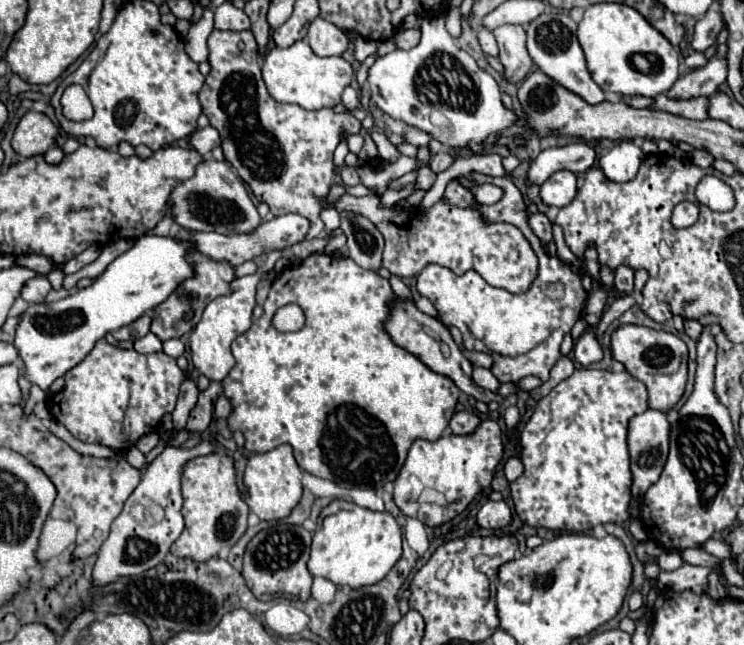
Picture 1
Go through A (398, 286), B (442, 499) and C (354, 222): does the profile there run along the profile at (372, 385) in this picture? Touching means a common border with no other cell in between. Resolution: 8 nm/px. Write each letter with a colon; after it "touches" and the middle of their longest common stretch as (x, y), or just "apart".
A: touches (392, 289)
B: touches (409, 448)
C: touches (361, 266)

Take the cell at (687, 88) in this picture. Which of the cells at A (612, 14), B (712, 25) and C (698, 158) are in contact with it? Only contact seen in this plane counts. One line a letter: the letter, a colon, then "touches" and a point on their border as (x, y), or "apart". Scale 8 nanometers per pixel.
A: touches (674, 83)
B: touches (718, 32)
C: apart

